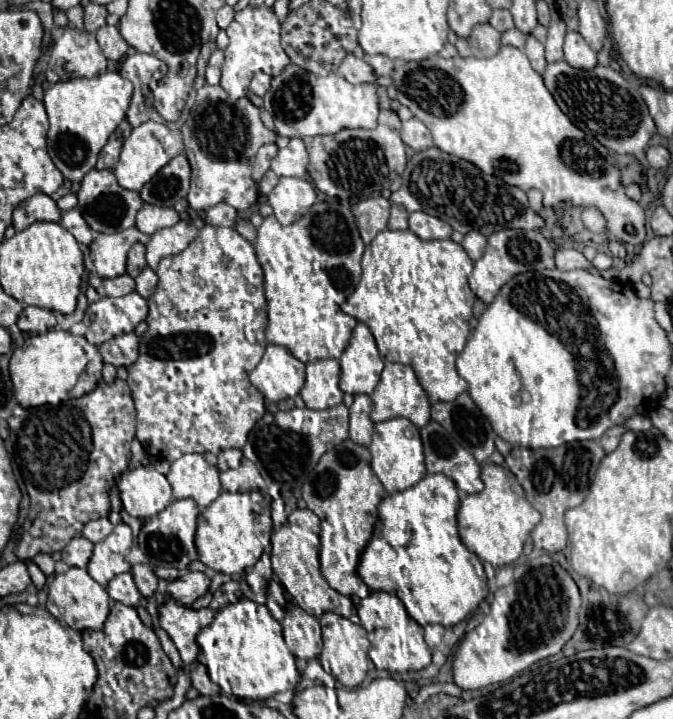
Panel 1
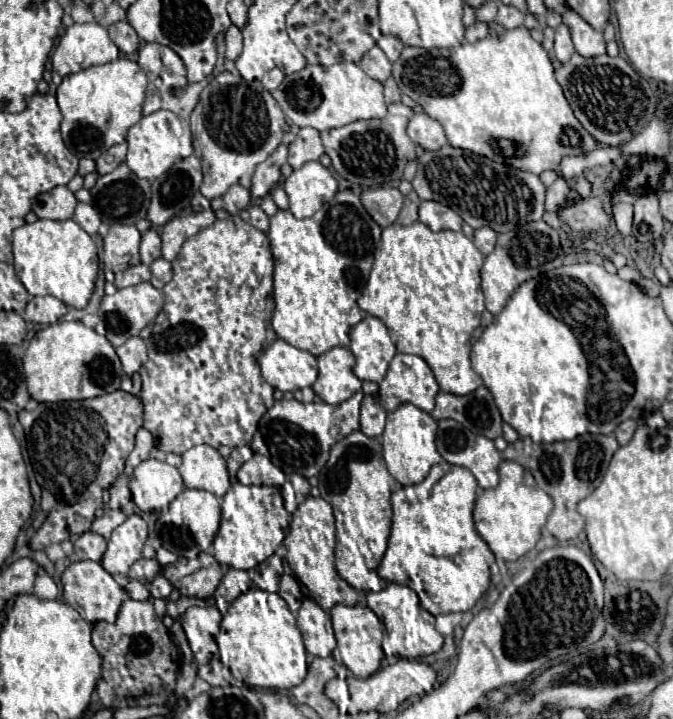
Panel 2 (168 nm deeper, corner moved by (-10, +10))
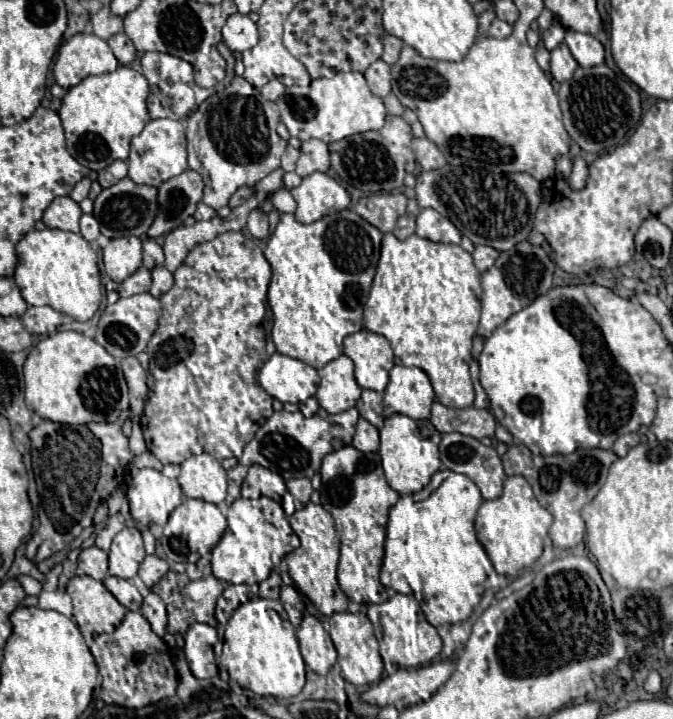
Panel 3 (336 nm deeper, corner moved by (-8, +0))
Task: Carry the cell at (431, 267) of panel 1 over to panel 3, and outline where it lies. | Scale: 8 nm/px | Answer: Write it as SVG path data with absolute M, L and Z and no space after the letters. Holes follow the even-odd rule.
M384 234L376 276L370 288L368 302L364 304L364 326L370 332L382 334L394 354L396 364L422 368L436 392L436 398L444 406L468 408L474 402L474 386L468 372L472 338L480 320L480 272L476 270L472 256L456 244L436 244L412 234L406 240L398 240L394 234Z

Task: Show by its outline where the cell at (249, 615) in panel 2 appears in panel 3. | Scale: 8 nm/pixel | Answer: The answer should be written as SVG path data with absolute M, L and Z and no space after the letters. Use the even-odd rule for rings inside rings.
M252 598L232 614L224 632L219 664L226 666L231 680L260 696L284 700L294 698L304 688L304 660L298 650L296 630L288 622L280 600Z

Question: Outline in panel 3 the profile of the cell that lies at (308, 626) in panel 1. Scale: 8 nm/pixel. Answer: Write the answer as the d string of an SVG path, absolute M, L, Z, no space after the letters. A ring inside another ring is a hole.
M306 614L300 628L296 630L296 636L306 666L316 674L328 674L328 670L336 662L336 648L322 622L316 616Z

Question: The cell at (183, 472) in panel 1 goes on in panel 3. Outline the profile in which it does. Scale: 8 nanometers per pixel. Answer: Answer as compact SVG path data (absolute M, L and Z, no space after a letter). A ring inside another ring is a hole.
M210 454L190 456L184 460L178 482L188 498L212 504L220 504L226 498L226 470Z

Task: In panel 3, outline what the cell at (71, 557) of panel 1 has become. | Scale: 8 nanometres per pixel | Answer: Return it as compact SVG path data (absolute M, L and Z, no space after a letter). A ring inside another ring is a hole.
M96 546L84 548L78 556L78 568L96 580L104 580L108 576L108 554Z

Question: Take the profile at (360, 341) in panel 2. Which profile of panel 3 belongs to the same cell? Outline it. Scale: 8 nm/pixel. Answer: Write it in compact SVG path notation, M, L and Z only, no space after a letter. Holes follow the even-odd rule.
M360 330L344 338L344 354L354 362L356 382L360 388L382 392L394 366L394 354L388 340L370 330Z

